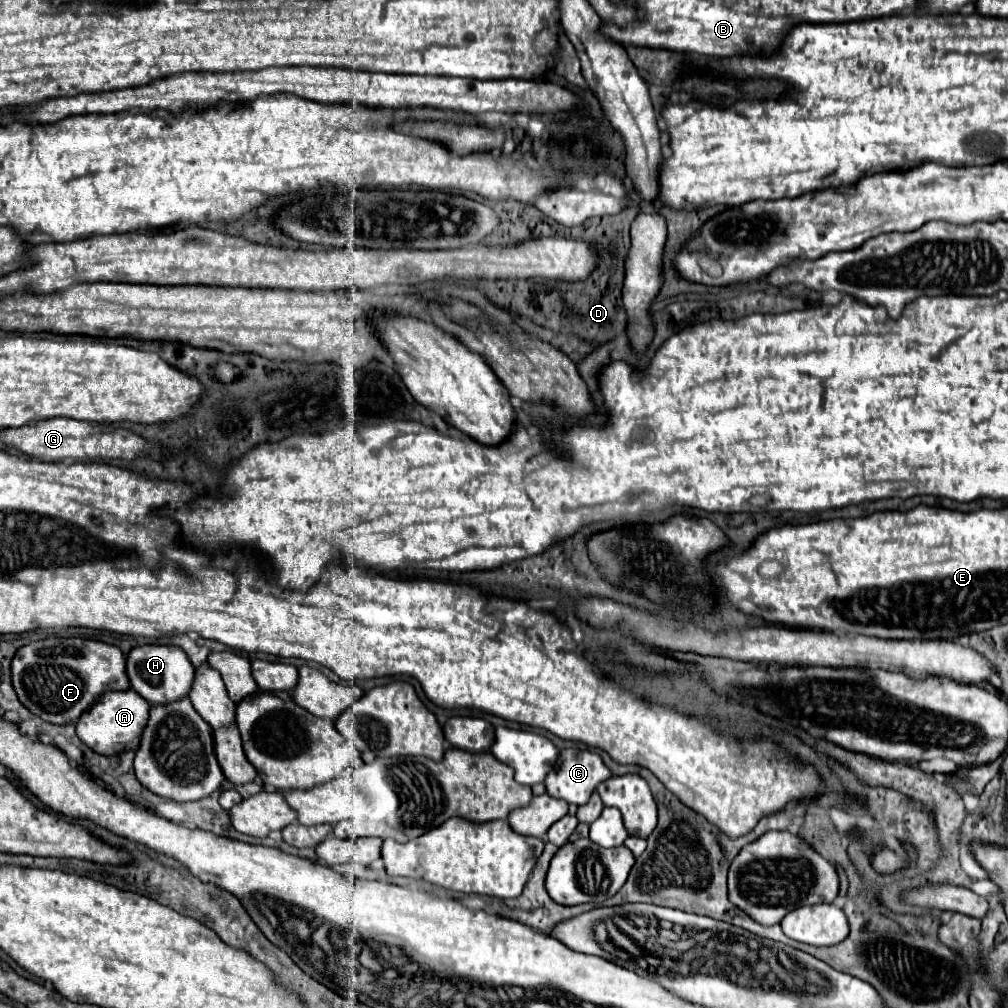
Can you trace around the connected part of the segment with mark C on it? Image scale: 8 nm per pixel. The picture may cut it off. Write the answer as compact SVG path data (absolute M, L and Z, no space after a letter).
M565 749L559 755L555 769L547 775L547 793L567 803L585 805L595 787L611 777L603 759L585 749Z

